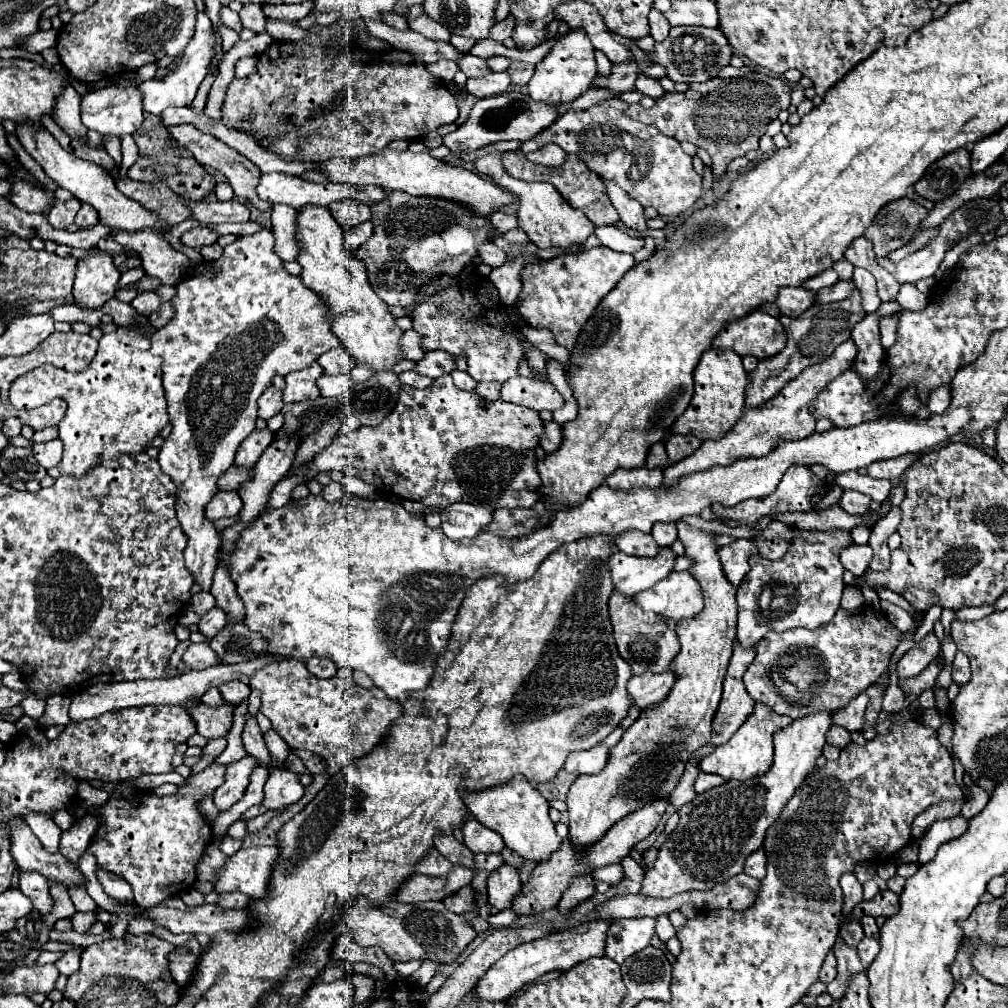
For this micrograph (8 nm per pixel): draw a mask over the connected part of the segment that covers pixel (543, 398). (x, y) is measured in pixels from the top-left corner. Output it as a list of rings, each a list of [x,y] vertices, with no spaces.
[[[520,375],[502,385],[502,399],[522,407],[530,407],[534,411],[542,411],[542,409],[554,411],[564,407],[564,399],[554,389],[552,383],[526,379]]]

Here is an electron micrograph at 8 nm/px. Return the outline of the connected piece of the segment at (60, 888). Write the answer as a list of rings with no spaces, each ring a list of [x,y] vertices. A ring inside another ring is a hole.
[[[52,885],[52,887],[50,887],[50,895],[52,895],[52,899],[54,899],[54,907],[52,907],[52,911],[50,911],[48,915],[42,915],[44,931],[40,931],[39,933],[39,945],[43,945],[49,941],[49,931],[54,927],[54,923],[56,923],[58,919],[72,917],[72,915],[76,913],[74,903],[72,903],[72,899],[70,899],[70,895],[68,895],[68,891],[66,891],[64,885]]]

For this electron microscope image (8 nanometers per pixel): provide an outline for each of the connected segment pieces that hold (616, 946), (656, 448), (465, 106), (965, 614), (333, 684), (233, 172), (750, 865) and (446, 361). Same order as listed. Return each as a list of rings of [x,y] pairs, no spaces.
[[[650,917],[614,921],[606,939],[606,957],[622,965],[624,959],[642,951],[646,945],[650,945],[654,927],[656,927],[656,921]]]
[[[656,443],[650,447],[650,453],[648,453],[648,459],[646,459],[646,465],[652,467],[652,469],[666,469],[670,467],[670,459],[666,459],[666,449],[664,449],[664,443]]]
[[[466,95],[466,99],[458,99],[458,109],[460,109],[460,117],[454,121],[454,125],[462,125],[468,121],[468,113],[472,109],[472,105],[476,103],[478,99],[474,95]]]
[[[986,605],[986,607],[970,607],[970,609],[958,609],[956,615],[958,619],[966,619],[966,621],[972,621],[972,619],[984,619],[986,615],[994,613],[994,605]]]
[[[286,659],[260,667],[250,677],[250,687],[260,691],[262,715],[270,719],[272,729],[294,749],[306,749],[326,761],[330,775],[336,775],[348,763],[368,755],[376,747],[384,731],[402,715],[402,707],[394,703],[380,687],[364,689],[352,679],[318,679],[310,675],[304,661]]]
[[[176,125],[176,127],[168,127],[168,131],[170,131],[170,135],[172,135],[184,149],[188,149],[188,151],[194,155],[194,159],[196,159],[198,163],[202,163],[202,167],[214,167],[216,171],[220,171],[220,173],[228,179],[228,183],[232,185],[236,197],[246,199],[246,201],[248,201],[252,207],[256,207],[258,211],[270,211],[270,209],[272,209],[270,203],[258,199],[258,195],[256,195],[256,185],[258,185],[262,173],[260,173],[260,169],[258,169],[252,161],[248,161],[244,155],[240,155],[236,149],[228,147],[226,143],[218,141],[214,135],[202,133],[200,129],[196,129],[196,125]]]
[[[762,849],[754,851],[754,855],[750,855],[750,859],[746,859],[744,873],[754,879],[762,879],[766,875],[766,855]]]
[[[428,351],[414,367],[416,373],[432,379],[438,379],[444,373],[452,373],[454,369],[456,369],[454,357],[450,357],[446,351]]]

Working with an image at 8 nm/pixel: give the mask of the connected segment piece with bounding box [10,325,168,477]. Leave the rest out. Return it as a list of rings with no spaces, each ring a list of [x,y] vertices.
[[[120,327],[114,333],[100,337],[98,355],[94,363],[82,373],[68,373],[56,369],[52,365],[38,367],[28,375],[18,377],[10,387],[10,403],[16,409],[34,409],[55,398],[64,399],[68,403],[68,411],[60,421],[60,439],[64,443],[64,457],[60,463],[62,473],[82,477],[88,469],[96,467],[102,459],[112,459],[124,453],[142,453],[144,447],[158,437],[158,433],[168,423],[166,399],[162,387],[162,357],[150,353],[150,335],[144,327]]]

